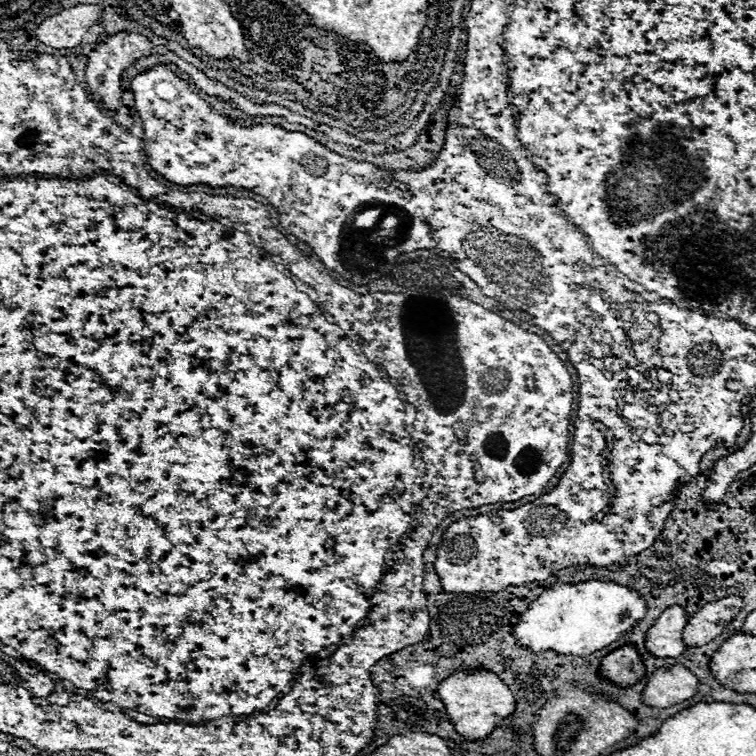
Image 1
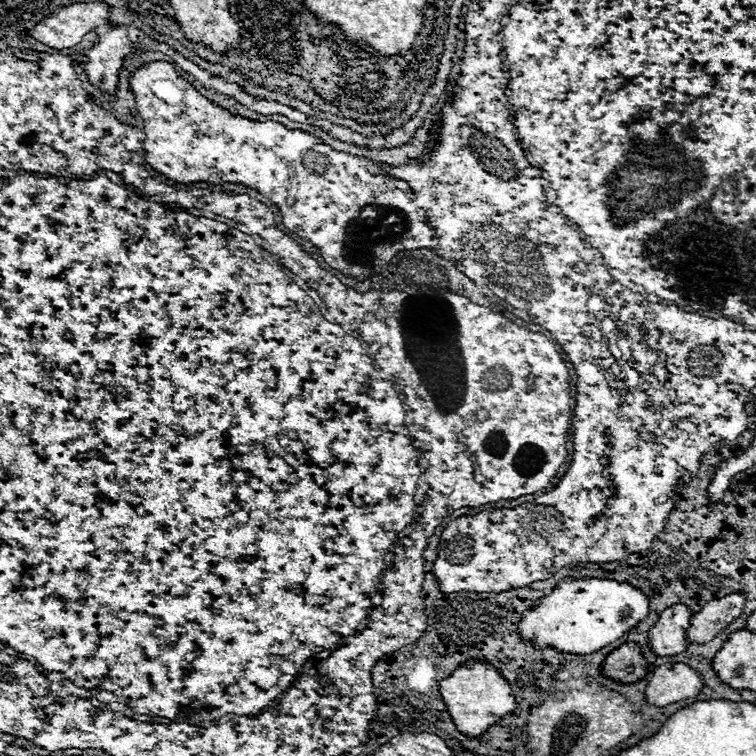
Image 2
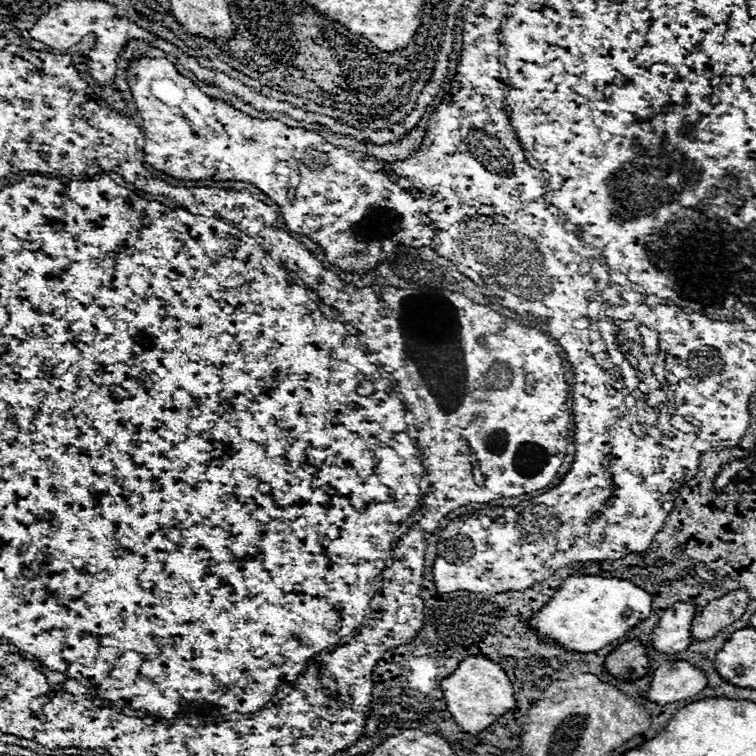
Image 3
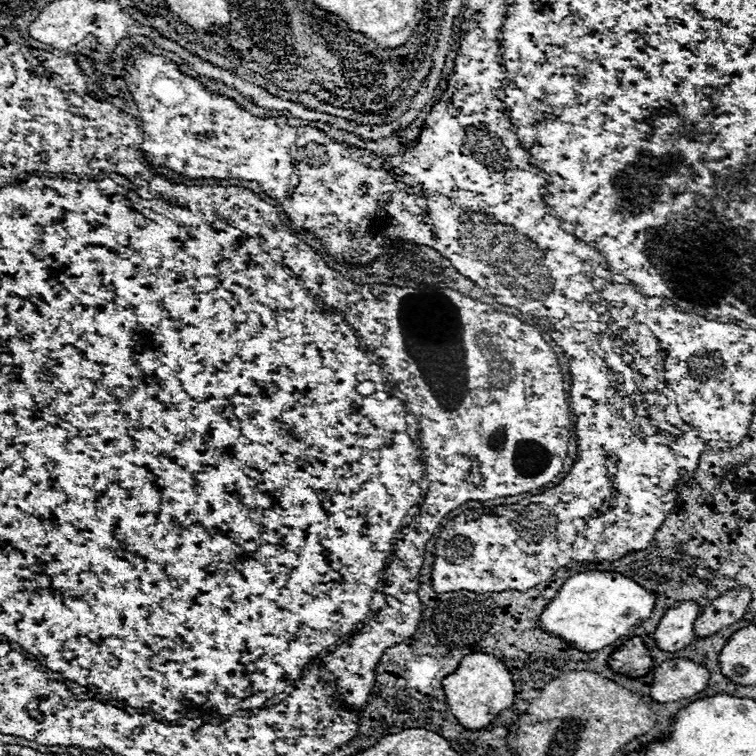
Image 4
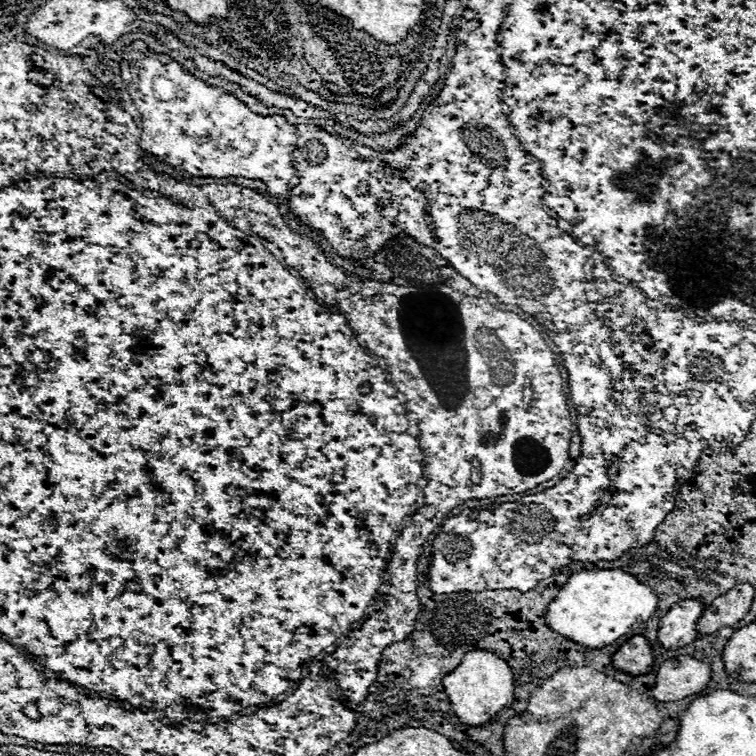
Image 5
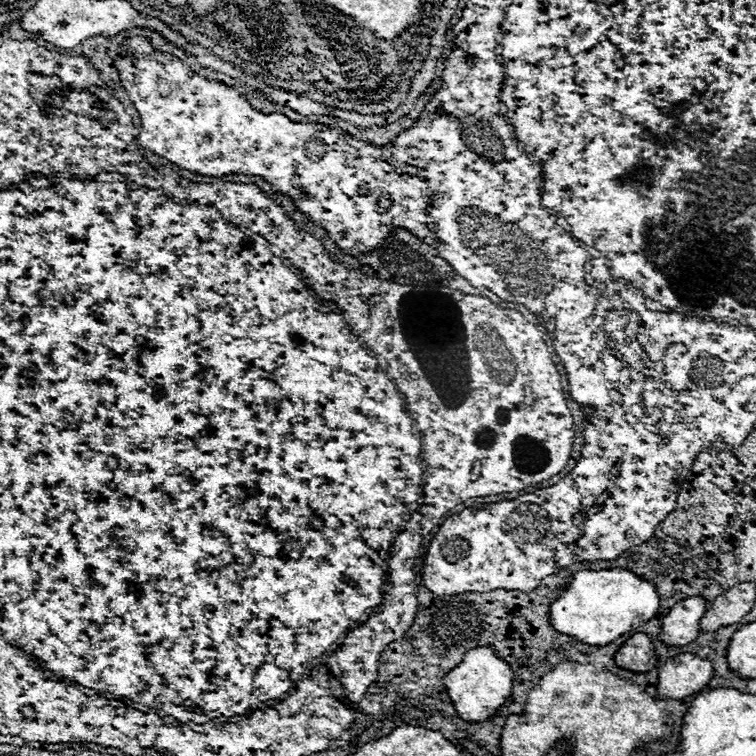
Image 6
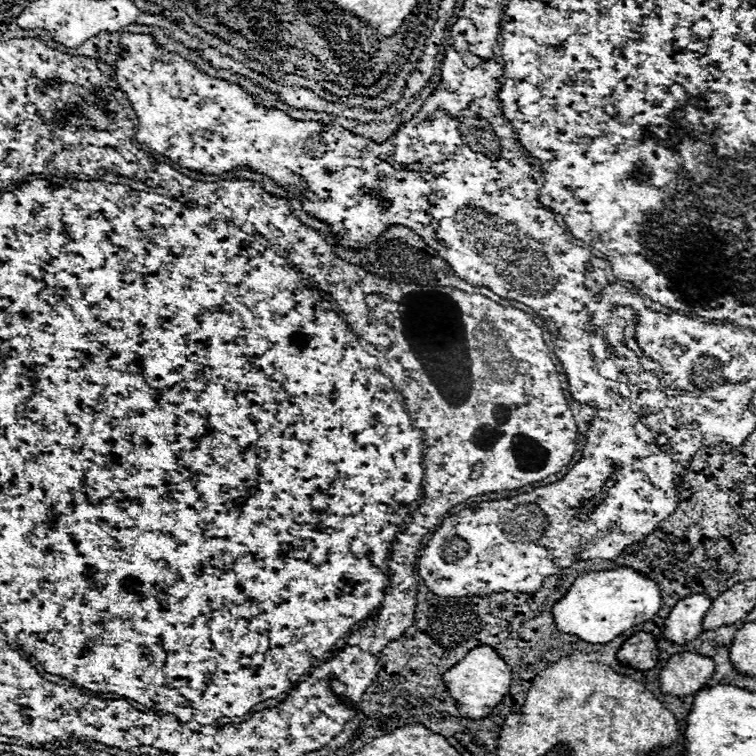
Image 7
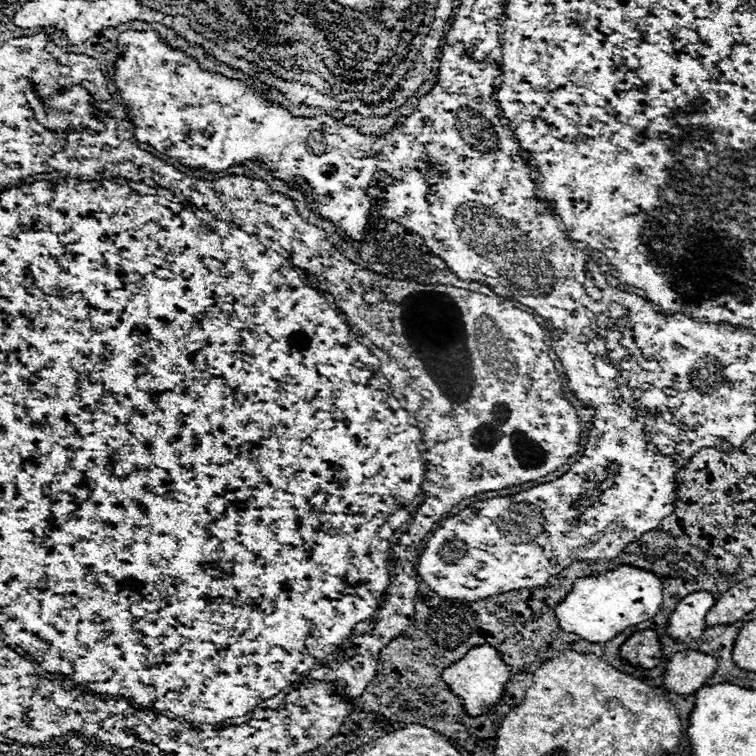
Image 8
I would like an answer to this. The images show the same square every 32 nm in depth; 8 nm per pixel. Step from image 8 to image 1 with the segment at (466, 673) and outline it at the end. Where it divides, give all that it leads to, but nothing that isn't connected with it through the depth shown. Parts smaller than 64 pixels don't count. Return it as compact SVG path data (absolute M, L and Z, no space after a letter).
M478 668L472 674L466 672L454 672L446 680L438 684L440 700L446 706L446 712L454 724L454 728L466 738L466 740L482 740L488 732L492 732L494 726L498 726L500 720L510 716L516 708L512 690L502 682L502 678L490 670Z

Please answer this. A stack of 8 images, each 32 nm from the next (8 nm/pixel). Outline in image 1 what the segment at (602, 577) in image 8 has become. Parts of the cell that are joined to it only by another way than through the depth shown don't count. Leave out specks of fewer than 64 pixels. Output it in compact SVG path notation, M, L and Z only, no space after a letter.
M586 580L576 584L554 584L522 614L516 628L516 640L532 652L554 650L558 654L590 656L624 636L646 616L646 600L628 586L604 580Z

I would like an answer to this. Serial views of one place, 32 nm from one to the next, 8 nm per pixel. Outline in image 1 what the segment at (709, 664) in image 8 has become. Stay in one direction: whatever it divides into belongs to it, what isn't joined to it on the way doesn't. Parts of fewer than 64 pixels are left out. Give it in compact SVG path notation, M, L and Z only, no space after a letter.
M662 666L648 678L642 700L654 708L668 708L692 698L698 692L698 684L700 680L686 666Z

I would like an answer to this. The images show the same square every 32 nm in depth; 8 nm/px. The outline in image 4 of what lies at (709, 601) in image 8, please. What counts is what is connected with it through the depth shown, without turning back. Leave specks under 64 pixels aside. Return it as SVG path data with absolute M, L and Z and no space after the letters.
M692 600L676 602L676 606L668 608L666 614L660 618L660 626L656 628L658 648L666 652L676 652L692 644L692 640L696 640L694 622L700 612L702 608Z

